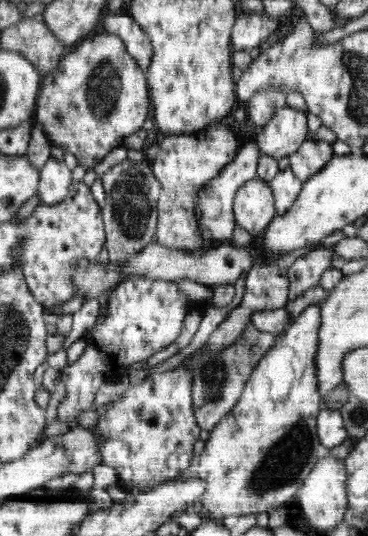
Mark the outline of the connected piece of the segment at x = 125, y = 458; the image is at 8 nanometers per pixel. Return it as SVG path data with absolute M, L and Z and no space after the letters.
M177 367L173 370L166 371L164 373L150 374L136 387L130 387L125 391L125 394L119 400L108 404L105 407L105 411L100 413L98 417L99 423L93 426L91 431L95 431L95 445L98 446L98 455L102 458L102 463L104 465L109 465L116 469L118 484L124 487L154 487L160 484L166 483L172 479L178 478L180 473L184 473L187 467L190 465L192 458L194 457L192 453L192 447L200 437L200 427L198 426L198 421L195 418L195 413L193 410L192 401L192 378L190 377L190 371L186 370L184 367Z

